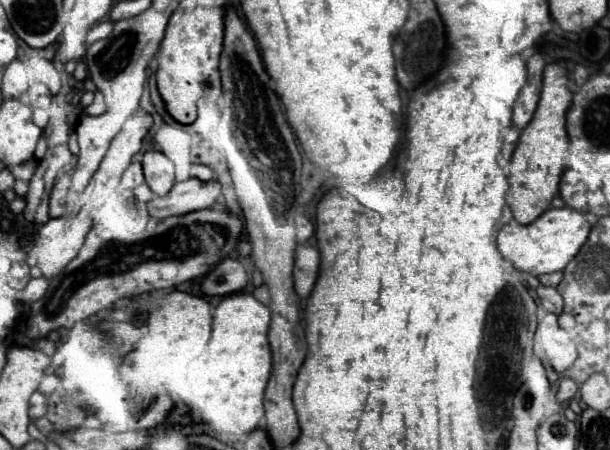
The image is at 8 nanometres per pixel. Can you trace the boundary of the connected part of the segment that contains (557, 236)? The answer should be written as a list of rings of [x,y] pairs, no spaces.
[[[550,207],[530,225],[508,223],[506,227],[502,227],[502,231],[498,233],[498,249],[516,269],[528,271],[532,275],[544,275],[564,271],[568,261],[572,261],[580,247],[586,243],[588,235],[590,223],[584,219],[584,213],[572,207]]]

